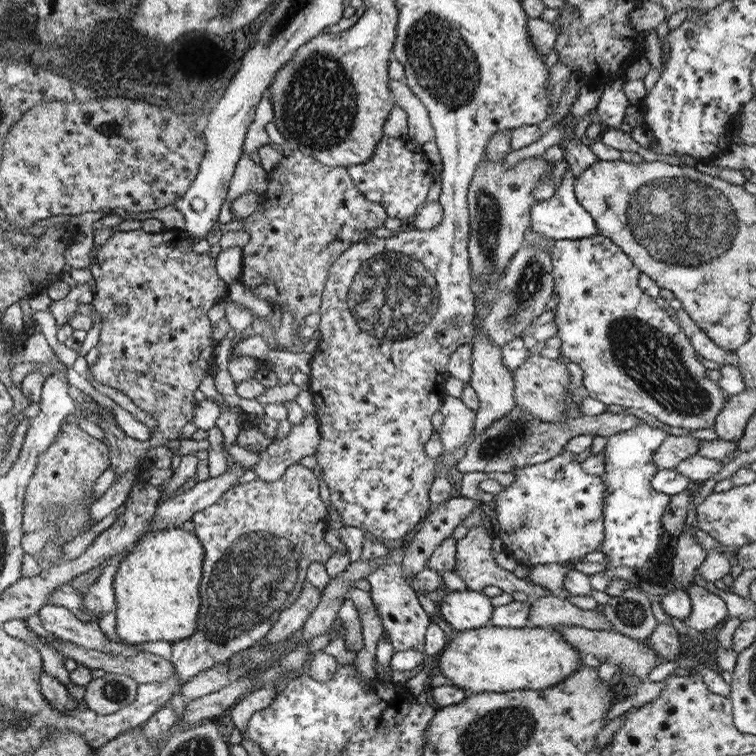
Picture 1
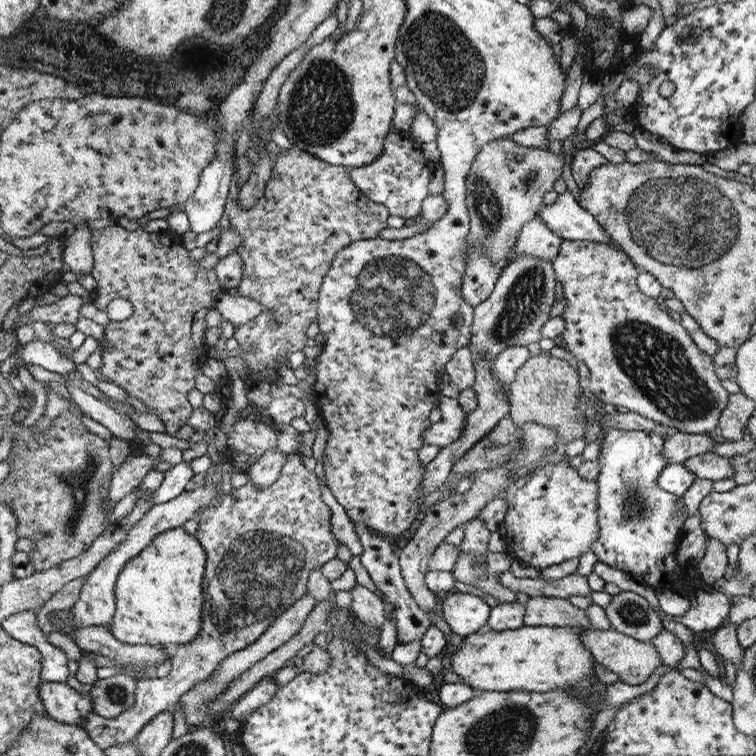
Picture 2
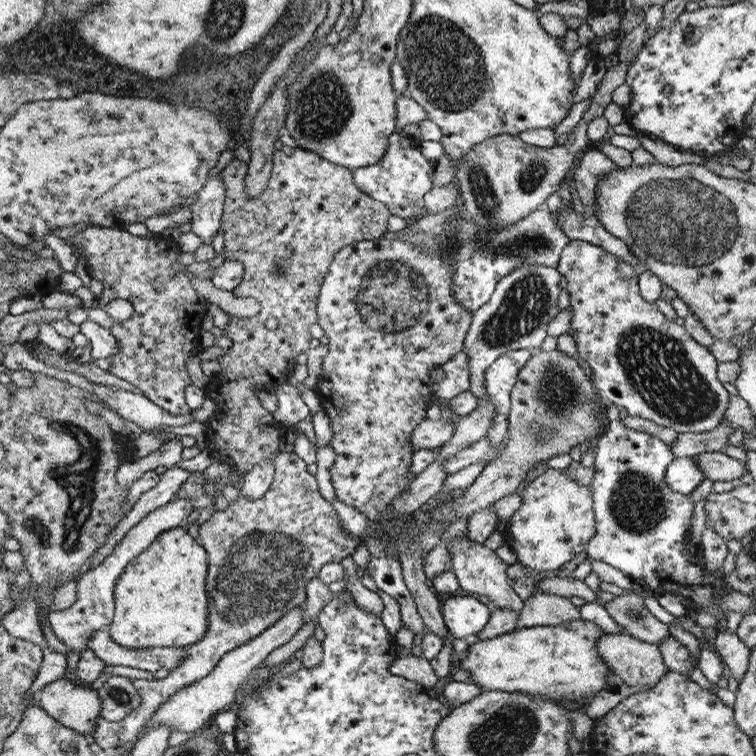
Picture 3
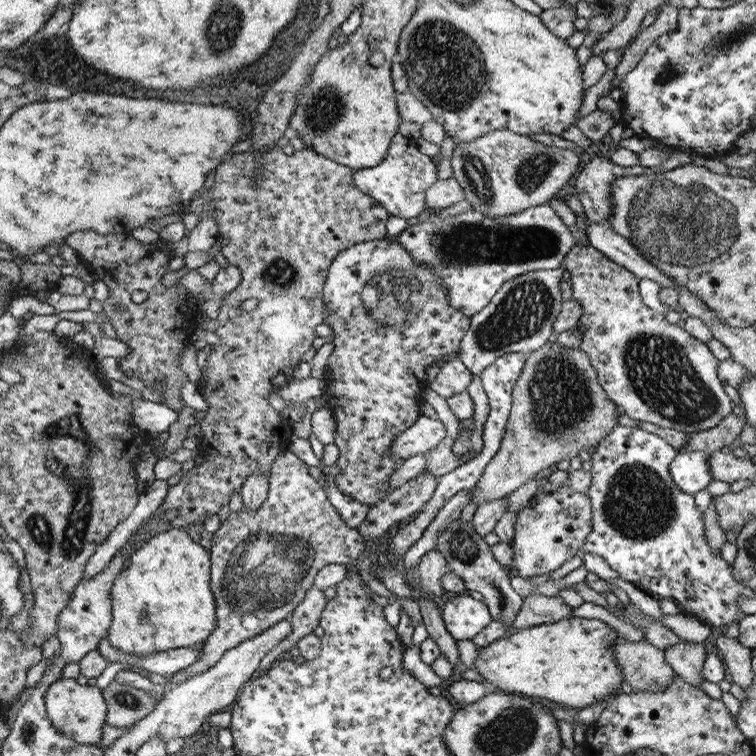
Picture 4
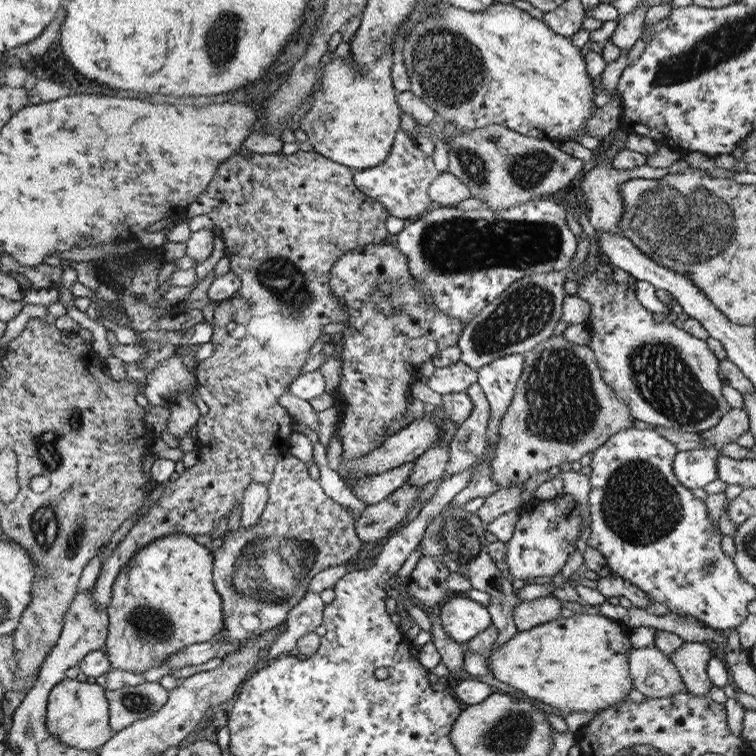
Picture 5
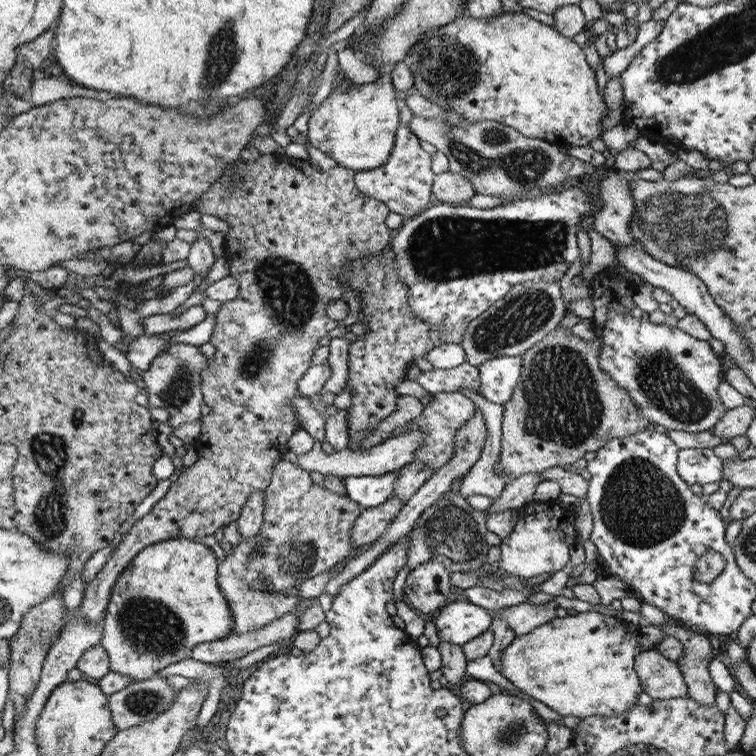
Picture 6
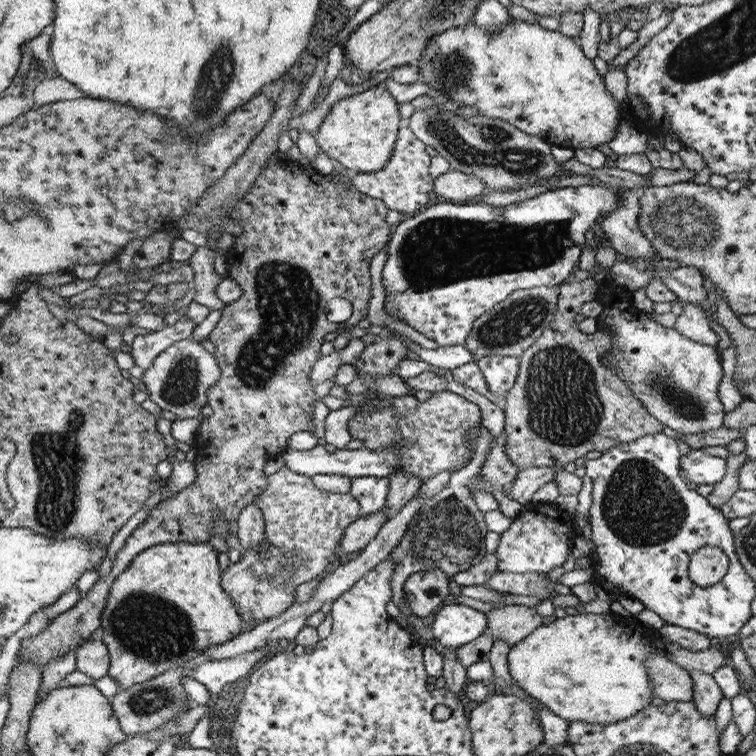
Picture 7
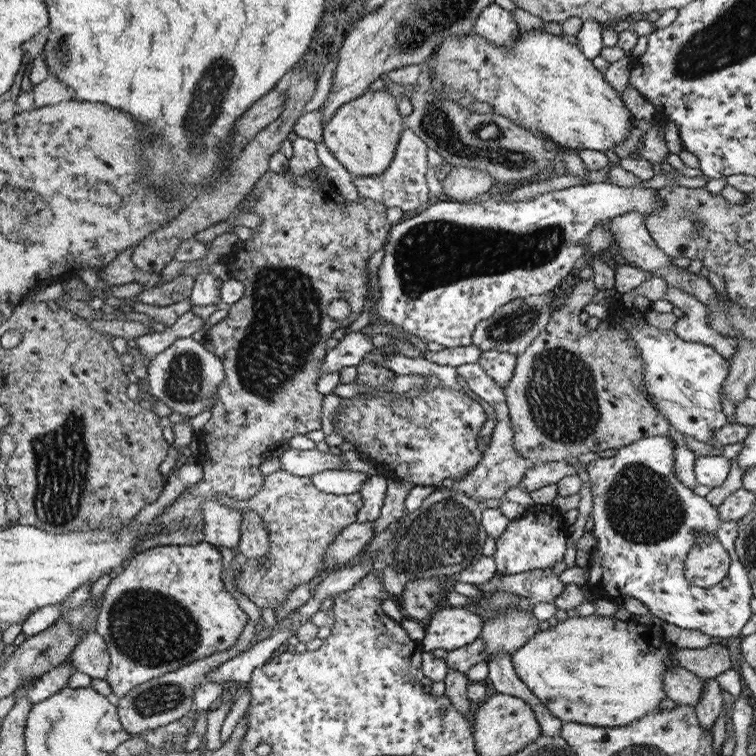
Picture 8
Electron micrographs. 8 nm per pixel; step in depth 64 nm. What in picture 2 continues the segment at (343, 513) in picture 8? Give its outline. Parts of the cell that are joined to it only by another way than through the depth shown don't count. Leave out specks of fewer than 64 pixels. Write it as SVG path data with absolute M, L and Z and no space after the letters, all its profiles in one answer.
M300 453L290 454L281 467L280 476L270 486L257 489L247 483L240 488L233 488L231 494L223 494L217 506L208 507L194 517L198 522L197 539L206 552L202 584L206 592L202 608L202 630L192 642L172 649L169 668L163 674L154 679L138 679L136 702L130 710L118 714L116 718L88 714L83 728L101 749L136 739L147 722L162 712L172 710L182 694L194 684L208 679L229 654L256 642L280 614L304 597L308 575L314 570L321 570L322 565L338 554L337 539L330 529L330 508L322 501L320 489L316 474L304 467Z

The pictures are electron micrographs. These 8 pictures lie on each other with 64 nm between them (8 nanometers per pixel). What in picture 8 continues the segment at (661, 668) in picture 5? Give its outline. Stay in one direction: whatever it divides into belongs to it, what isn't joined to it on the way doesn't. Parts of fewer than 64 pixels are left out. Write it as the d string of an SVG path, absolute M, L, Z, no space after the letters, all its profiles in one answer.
M672 665L662 675L663 692L678 705L690 705L695 708L703 693L703 680L678 665Z

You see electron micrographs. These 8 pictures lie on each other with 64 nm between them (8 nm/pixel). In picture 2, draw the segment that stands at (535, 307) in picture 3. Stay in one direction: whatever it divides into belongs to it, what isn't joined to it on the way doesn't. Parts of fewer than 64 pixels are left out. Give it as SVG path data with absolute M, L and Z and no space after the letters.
M524 253L519 257L514 257L508 263L495 282L491 295L479 305L473 308L472 338L468 346L474 356L496 358L506 348L514 345L528 346L532 342L539 342L542 338L540 331L542 325L550 319L550 310L554 306L554 290L556 290L558 279L556 278L553 264L549 260L536 258Z

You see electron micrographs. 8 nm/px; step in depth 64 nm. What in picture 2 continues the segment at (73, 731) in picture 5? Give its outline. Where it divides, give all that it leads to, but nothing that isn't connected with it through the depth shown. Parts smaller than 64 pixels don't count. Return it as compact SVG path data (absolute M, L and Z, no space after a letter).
M41 682L39 695L48 717L60 723L83 728L88 714L94 714L89 695L72 689L67 682Z

